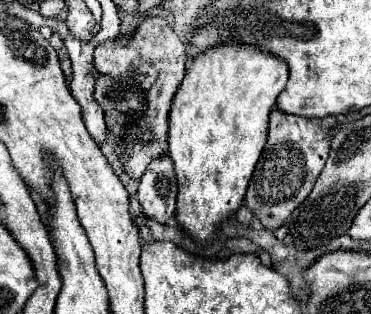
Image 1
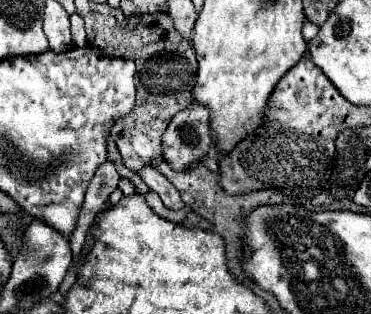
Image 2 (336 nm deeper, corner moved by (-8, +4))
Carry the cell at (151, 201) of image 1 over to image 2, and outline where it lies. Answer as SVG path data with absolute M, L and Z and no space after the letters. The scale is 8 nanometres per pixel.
M198 102L178 112L162 138L162 156L172 168L196 164L212 146L210 110Z

